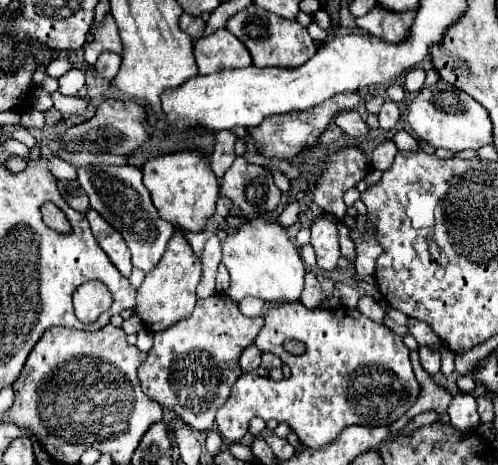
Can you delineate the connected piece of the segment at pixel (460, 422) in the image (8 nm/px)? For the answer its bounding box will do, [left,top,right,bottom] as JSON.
[447,394,481,430]

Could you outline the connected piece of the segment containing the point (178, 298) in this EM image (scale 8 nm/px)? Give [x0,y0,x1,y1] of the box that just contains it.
[135,230,201,332]

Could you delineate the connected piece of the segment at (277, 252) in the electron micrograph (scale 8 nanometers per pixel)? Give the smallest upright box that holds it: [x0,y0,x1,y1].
[221,218,305,302]

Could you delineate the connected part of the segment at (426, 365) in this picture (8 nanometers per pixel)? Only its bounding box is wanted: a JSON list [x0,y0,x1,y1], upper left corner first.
[419,346,439,376]

